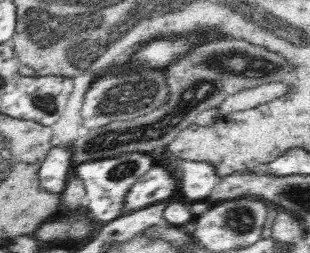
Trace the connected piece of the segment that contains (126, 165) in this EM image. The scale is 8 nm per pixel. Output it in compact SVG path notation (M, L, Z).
M124 153L112 159L100 159L75 164L72 174L84 182L86 190L86 205L94 223L105 226L124 214L124 199L130 187L136 183L139 176L144 175L156 164L156 158L149 153Z

